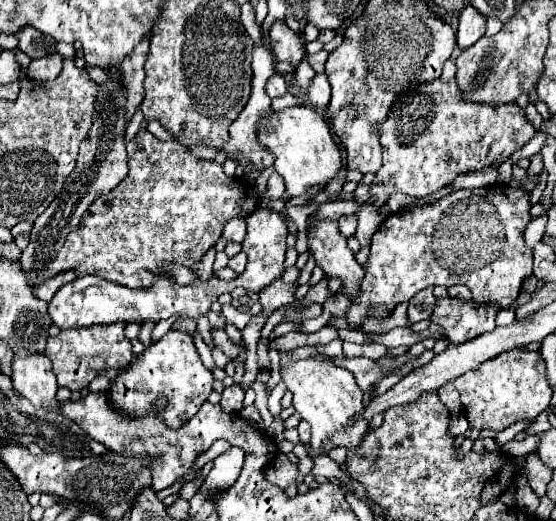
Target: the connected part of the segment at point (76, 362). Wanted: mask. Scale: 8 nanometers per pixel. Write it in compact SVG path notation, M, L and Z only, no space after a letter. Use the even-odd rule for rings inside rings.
M115 322L109 326L89 326L81 330L61 330L57 336L47 338L45 354L53 362L53 372L57 376L59 386L67 386L69 390L85 388L99 372L109 368L123 368L133 358L131 340L123 334L125 322Z

